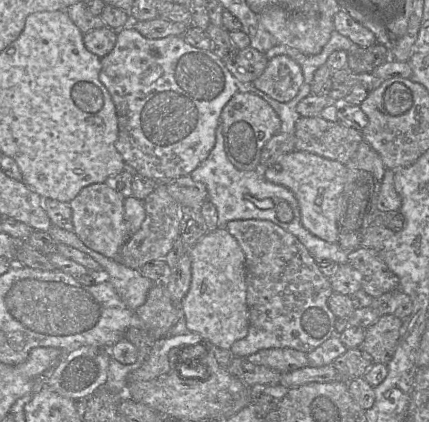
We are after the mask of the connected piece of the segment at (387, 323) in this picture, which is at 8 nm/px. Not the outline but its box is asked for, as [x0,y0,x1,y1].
[361,314,403,364]

